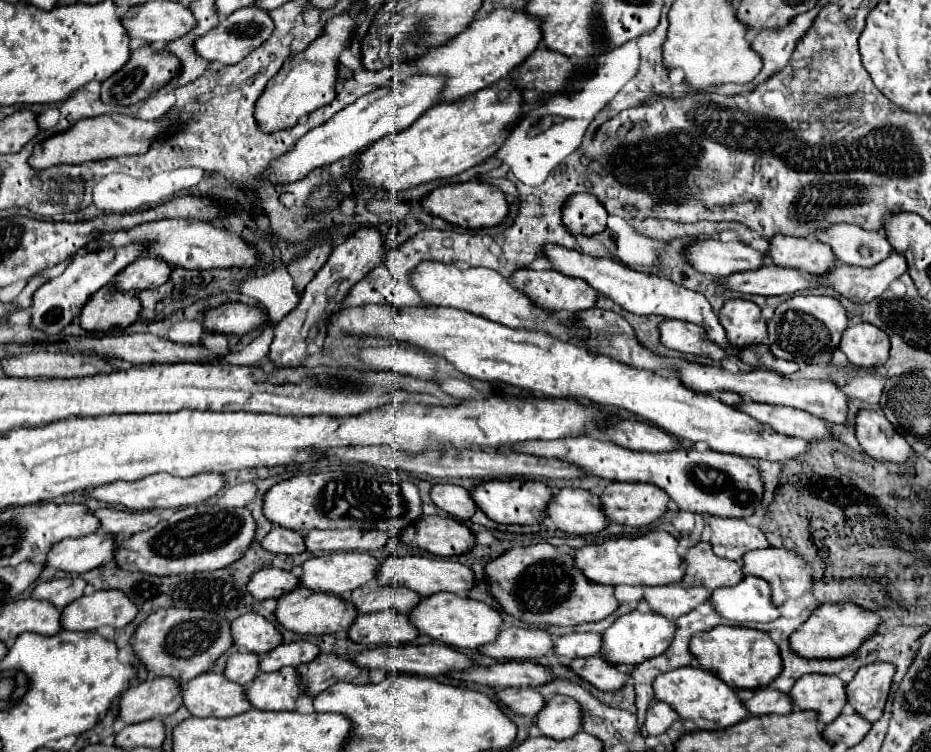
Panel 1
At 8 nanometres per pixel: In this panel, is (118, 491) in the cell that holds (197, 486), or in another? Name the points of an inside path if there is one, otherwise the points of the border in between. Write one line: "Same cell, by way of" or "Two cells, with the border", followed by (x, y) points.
Same cell, by way of (158, 488)

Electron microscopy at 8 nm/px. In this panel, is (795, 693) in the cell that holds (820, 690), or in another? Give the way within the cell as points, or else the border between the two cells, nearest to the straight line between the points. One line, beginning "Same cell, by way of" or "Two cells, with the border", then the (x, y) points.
Same cell, by way of (810, 699)

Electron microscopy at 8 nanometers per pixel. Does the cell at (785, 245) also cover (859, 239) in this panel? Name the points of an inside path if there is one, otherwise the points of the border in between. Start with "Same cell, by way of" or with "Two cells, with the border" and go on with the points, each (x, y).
Two cells, with the border (813, 238), (820, 240), (821, 242), (824, 242), (825, 244), (831, 246), (833, 252), (836, 254), (836, 257), (839, 259), (839, 264)

